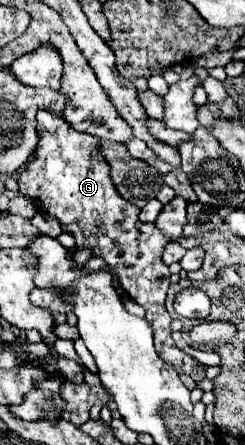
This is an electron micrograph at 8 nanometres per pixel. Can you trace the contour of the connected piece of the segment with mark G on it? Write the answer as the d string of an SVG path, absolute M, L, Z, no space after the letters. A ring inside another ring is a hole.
M42 109L42 127L38 127L38 147L34 159L18 177L20 191L34 199L46 213L54 215L62 229L76 237L78 247L92 247L94 255L102 257L120 277L122 289L132 301L146 309L146 321L154 331L158 355L178 373L190 375L194 381L204 379L202 365L180 351L170 337L170 315L164 307L170 287L170 271L162 261L166 239L154 225L138 219L138 207L118 195L110 183L110 163L100 151L100 139L90 133L74 131L64 117Z

